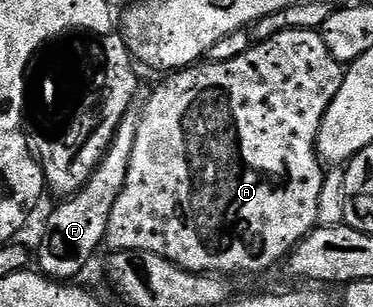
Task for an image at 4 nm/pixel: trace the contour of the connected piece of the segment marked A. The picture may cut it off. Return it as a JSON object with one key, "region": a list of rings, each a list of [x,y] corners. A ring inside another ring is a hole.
{"region":[[[279,31],[265,42],[255,43],[248,47],[245,53],[224,63],[203,61],[190,69],[180,69],[168,74],[164,78],[167,80],[148,97],[147,104],[139,111],[137,139],[133,141],[133,155],[129,157],[129,173],[125,177],[125,189],[121,189],[117,205],[113,205],[113,213],[109,213],[106,246],[111,251],[157,253],[157,257],[165,257],[181,265],[181,269],[202,275],[259,275],[278,263],[280,266],[297,244],[315,230],[318,224],[318,202],[321,198],[325,167],[315,146],[321,121],[333,97],[337,97],[337,89],[341,89],[344,74],[344,64],[338,63],[333,53],[329,53],[319,31]]]}

